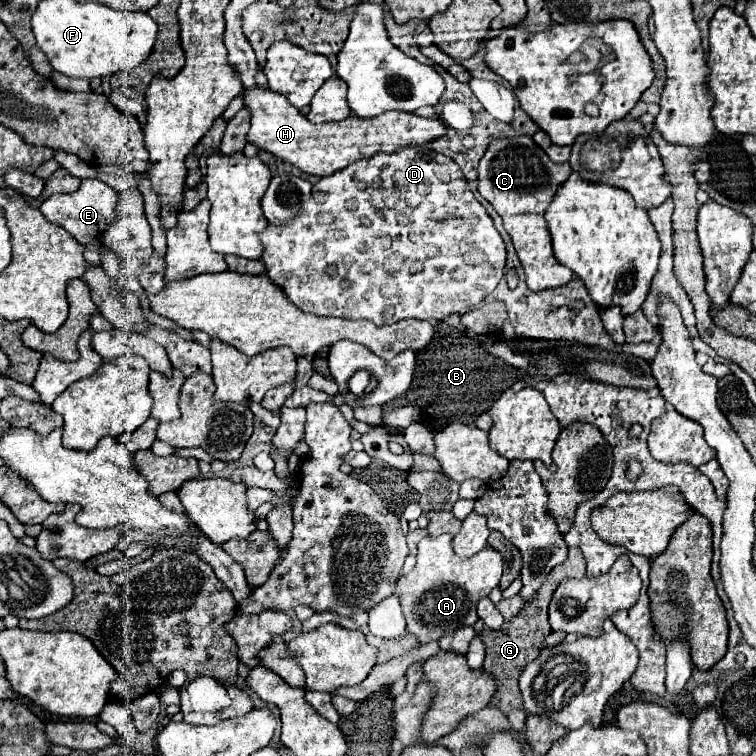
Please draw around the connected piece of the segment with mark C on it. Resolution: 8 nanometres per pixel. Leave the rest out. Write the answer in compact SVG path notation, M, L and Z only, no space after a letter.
M531 136L515 138L497 138L489 144L485 156L479 162L477 170L477 188L479 194L497 210L503 218L503 226L509 232L521 266L527 276L527 286L533 292L557 288L567 284L573 278L573 272L559 264L551 250L551 236L545 224L545 210L551 204L555 188L567 180L571 174L569 162L555 164L549 156L533 142Z

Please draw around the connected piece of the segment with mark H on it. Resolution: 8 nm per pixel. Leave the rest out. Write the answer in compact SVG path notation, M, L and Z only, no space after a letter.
M253 86L249 90L243 90L241 96L243 108L251 112L251 128L247 134L247 142L297 166L301 172L319 178L343 170L359 158L371 158L377 152L393 152L399 146L421 146L445 134L445 124L441 120L401 110L391 110L375 118L349 116L341 122L311 124L307 116L303 116L295 106L291 106L291 102L279 92Z

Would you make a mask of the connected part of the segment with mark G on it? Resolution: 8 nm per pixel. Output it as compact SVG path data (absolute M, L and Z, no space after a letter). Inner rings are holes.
M569 548L569 558L563 564L555 566L551 574L547 574L547 578L541 584L541 588L535 592L535 596L531 600L527 600L523 604L523 608L519 610L517 616L513 616L511 620L503 622L503 626L499 630L491 630L487 626L481 630L479 638L483 640L485 650L487 650L483 668L487 668L487 674L491 672L491 676L497 682L497 692L495 692L495 696L489 702L491 708L497 708L503 714L509 714L513 708L517 708L519 704L523 704L521 692L519 692L519 686L517 686L517 680L519 680L523 668L539 654L541 642L551 632L551 626L547 622L547 608L549 608L551 596L553 596L555 588L559 586L559 582L563 578L583 578L583 576L585 576L585 558L579 552L579 548Z

